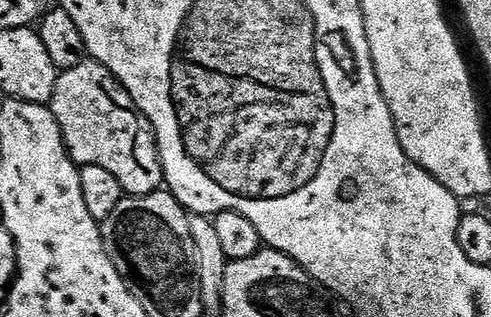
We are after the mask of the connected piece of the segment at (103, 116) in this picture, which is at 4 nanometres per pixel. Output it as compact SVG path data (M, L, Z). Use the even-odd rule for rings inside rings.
M85 59L76 67L61 72L56 78L50 108L77 166L93 165L110 171L129 197L150 195L164 185L156 132L109 69Z

